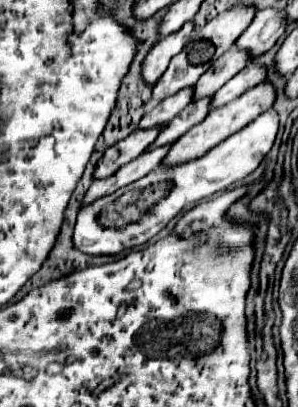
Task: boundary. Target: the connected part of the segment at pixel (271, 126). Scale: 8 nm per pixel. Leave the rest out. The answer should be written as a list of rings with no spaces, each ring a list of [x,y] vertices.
[[[267,110],[261,116],[257,116],[257,120],[241,128],[237,134],[217,144],[205,156],[173,168],[159,166],[145,178],[109,196],[103,196],[101,200],[93,202],[89,208],[83,208],[77,214],[77,222],[71,236],[73,246],[83,254],[103,256],[103,254],[119,254],[125,248],[145,244],[155,234],[159,234],[185,206],[211,198],[215,192],[245,180],[271,150],[277,136],[277,128],[279,128],[277,112]]]

